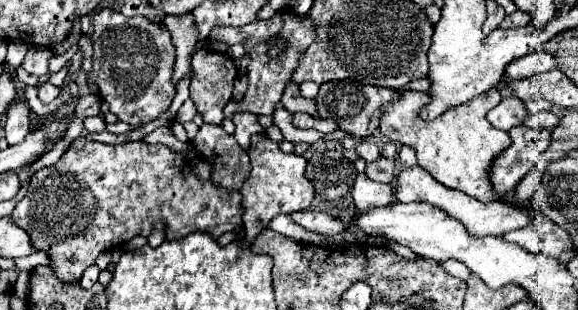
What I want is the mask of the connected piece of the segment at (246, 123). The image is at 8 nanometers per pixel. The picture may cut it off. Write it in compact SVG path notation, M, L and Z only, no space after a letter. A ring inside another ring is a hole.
M239 112L233 118L237 130L235 130L235 140L243 150L249 150L249 138L253 134L265 134L265 128L259 124L257 116L251 112Z

